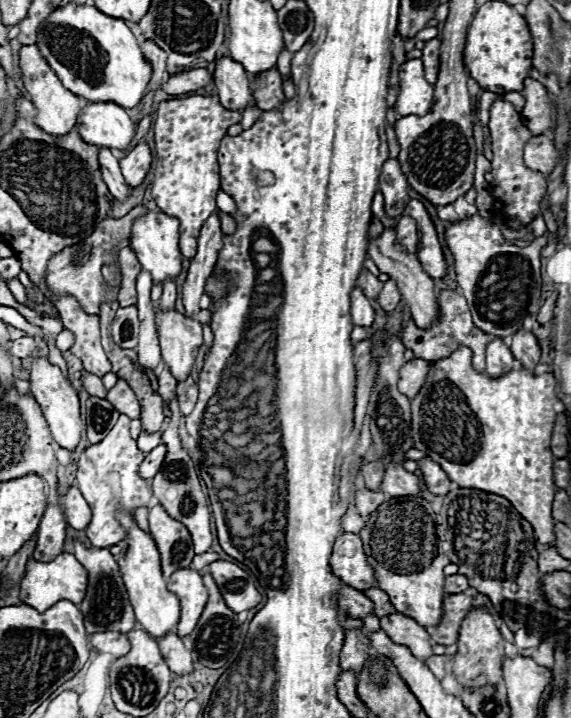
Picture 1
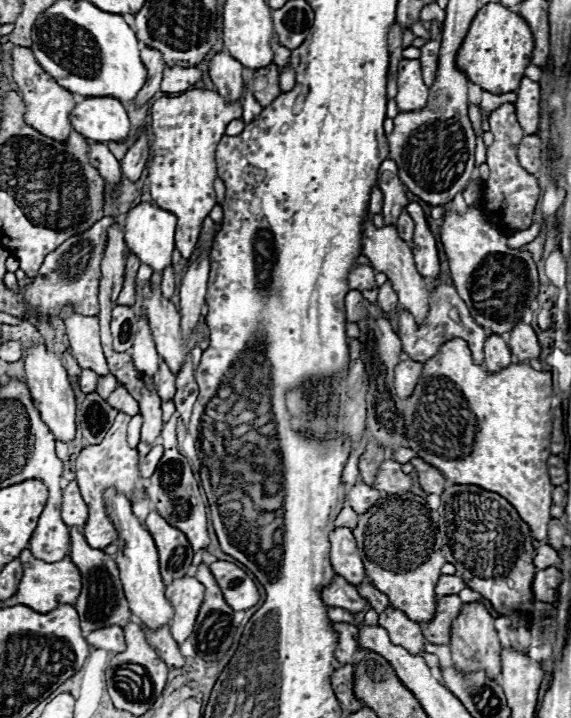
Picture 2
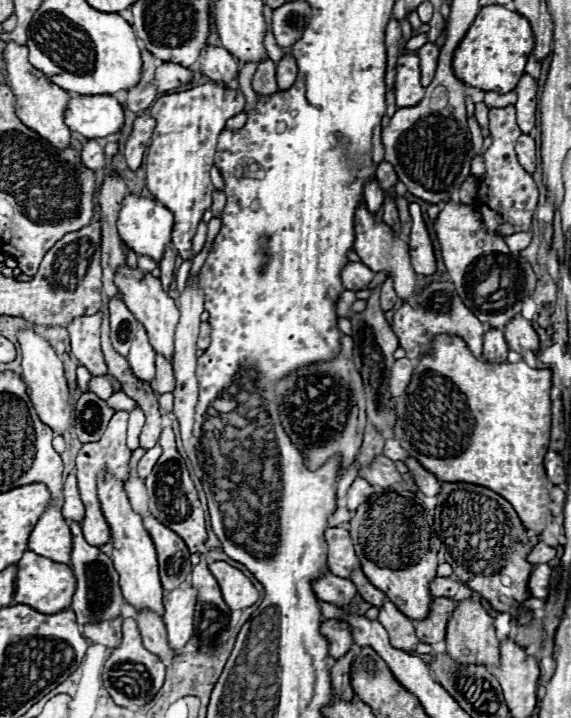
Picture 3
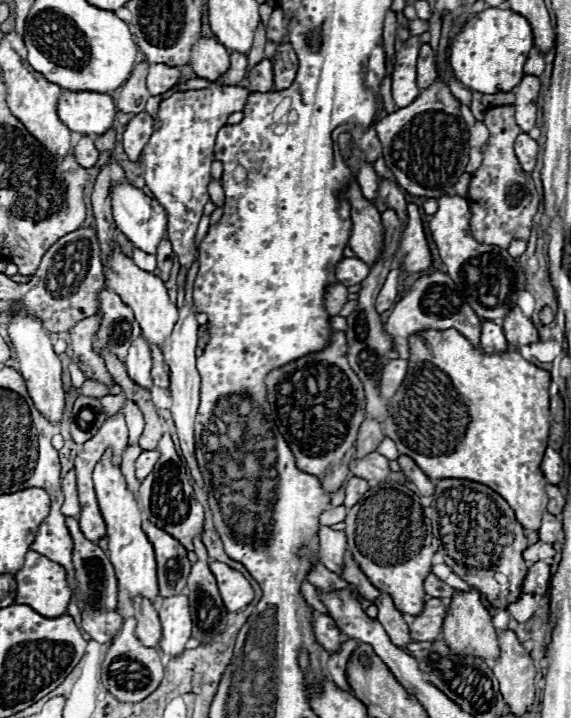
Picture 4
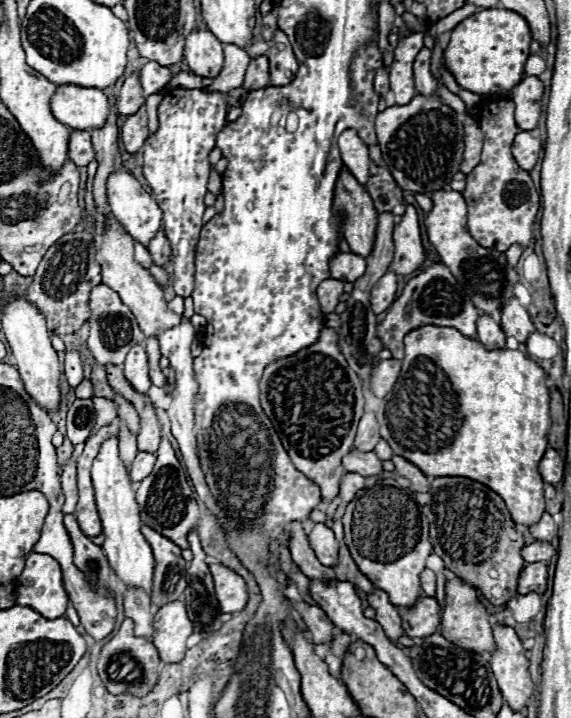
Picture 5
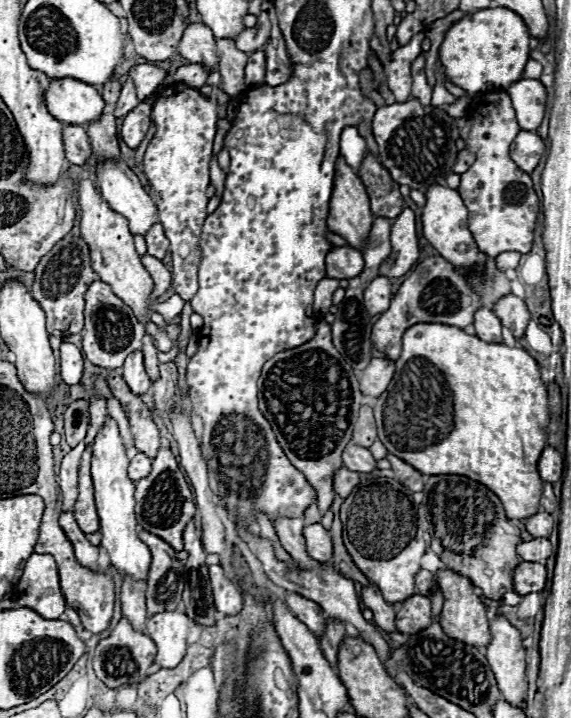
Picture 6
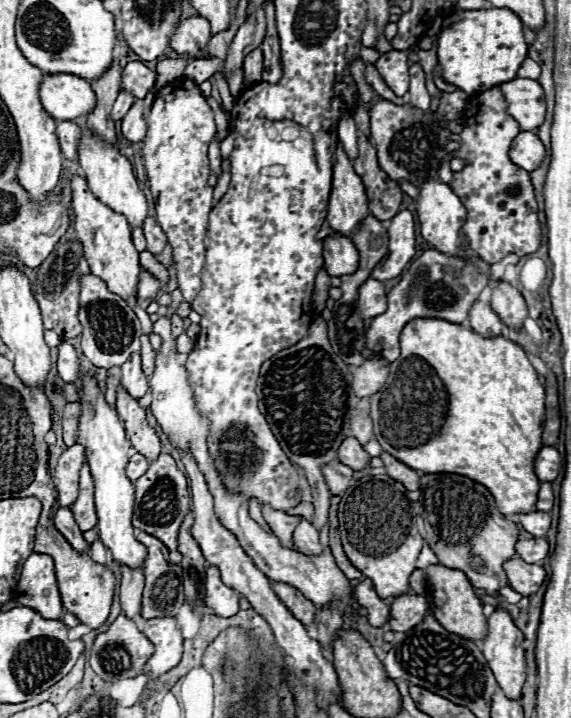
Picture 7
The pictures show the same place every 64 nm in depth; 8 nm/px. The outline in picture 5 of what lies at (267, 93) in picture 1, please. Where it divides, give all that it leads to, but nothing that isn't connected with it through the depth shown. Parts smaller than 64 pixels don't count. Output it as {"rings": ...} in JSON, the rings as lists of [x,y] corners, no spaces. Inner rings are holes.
{"rings":[[[260,56],[248,64],[244,88],[246,90],[260,90],[270,84],[270,70],[268,70],[268,58]]]}

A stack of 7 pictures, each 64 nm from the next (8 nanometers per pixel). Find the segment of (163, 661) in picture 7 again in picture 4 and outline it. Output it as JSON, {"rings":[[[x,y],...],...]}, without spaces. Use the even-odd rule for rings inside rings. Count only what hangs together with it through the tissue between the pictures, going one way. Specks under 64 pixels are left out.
{"rings":[[[176,594],[170,598],[162,598],[158,604],[158,616],[162,624],[160,648],[164,654],[176,658],[184,652],[184,644],[188,642],[192,632],[188,596]]]}

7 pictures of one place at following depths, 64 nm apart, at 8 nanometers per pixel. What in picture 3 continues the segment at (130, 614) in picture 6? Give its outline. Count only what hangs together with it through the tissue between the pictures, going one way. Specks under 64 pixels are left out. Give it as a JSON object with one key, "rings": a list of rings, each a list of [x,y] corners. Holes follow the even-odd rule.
{"rings":[[[138,612],[138,630],[142,634],[144,646],[148,650],[152,650],[154,654],[158,654],[162,660],[174,660],[176,654],[168,644],[168,636],[166,636],[166,626],[162,622],[162,618],[158,618],[152,612]]]}

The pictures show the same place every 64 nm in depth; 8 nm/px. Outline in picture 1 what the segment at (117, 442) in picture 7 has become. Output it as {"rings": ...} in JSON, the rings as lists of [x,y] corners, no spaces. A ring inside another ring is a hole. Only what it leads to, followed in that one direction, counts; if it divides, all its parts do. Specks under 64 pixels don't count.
{"rings":[[[124,512],[118,514],[118,520],[128,530],[128,536],[126,536],[128,552],[124,558],[118,560],[118,564],[120,564],[122,580],[124,580],[126,590],[130,594],[130,602],[134,606],[138,624],[152,638],[162,638],[170,632],[176,632],[176,626],[180,622],[180,600],[174,592],[170,592],[166,588],[166,580],[162,576],[162,570],[160,570],[160,554],[158,554],[154,540],[146,532],[142,532],[136,526],[136,522],[130,516],[126,516]]]}

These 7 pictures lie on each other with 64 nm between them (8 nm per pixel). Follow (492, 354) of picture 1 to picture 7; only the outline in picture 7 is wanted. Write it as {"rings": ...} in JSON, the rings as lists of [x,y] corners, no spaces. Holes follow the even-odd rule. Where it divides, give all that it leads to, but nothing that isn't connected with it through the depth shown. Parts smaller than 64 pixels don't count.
{"rings":[[[476,300],[474,306],[470,308],[470,326],[476,334],[484,338],[496,338],[500,336],[500,330],[502,330],[502,322],[498,314],[480,300]]]}

